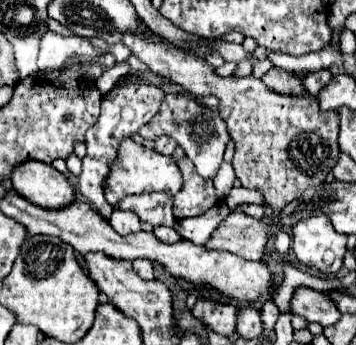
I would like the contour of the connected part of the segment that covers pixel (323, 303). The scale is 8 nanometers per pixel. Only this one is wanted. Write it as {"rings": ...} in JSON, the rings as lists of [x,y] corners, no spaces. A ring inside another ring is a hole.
{"rings":[[[306,286],[296,288],[292,296],[292,314],[298,314],[308,322],[318,322],[320,326],[332,326],[340,320],[340,312],[326,298],[326,294]]]}

